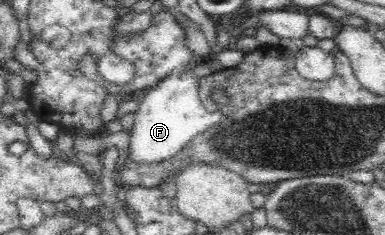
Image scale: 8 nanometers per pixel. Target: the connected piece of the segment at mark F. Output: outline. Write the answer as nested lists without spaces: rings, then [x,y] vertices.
[[[207,59],[196,68],[187,65],[183,70],[165,76],[155,87],[138,97],[135,123],[130,130],[131,160],[140,164],[163,162],[178,154],[197,134],[202,134],[221,121],[219,114],[213,114],[204,108],[199,97],[200,80],[206,63]]]

